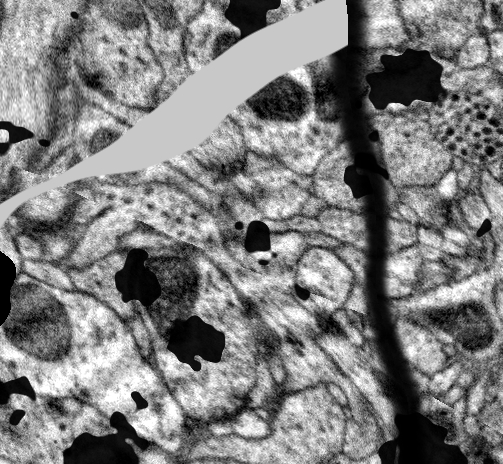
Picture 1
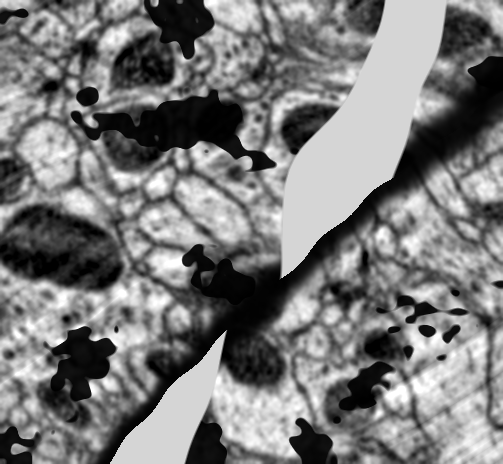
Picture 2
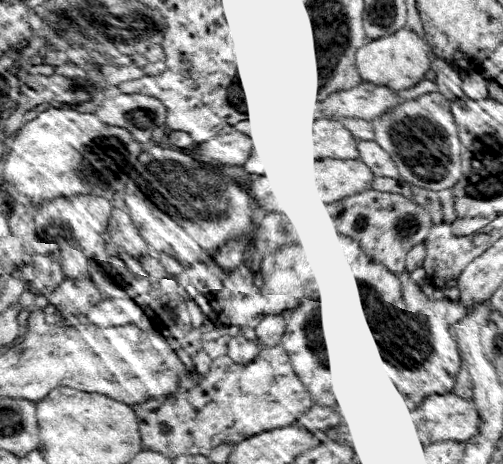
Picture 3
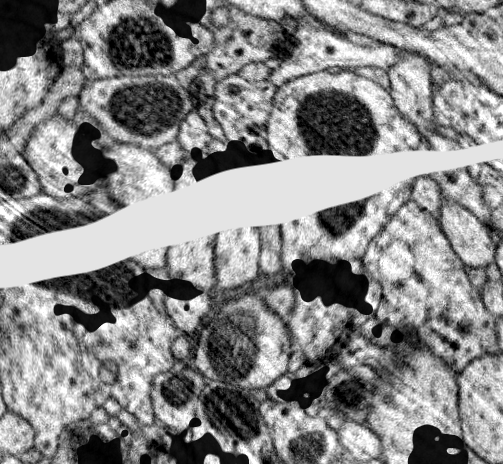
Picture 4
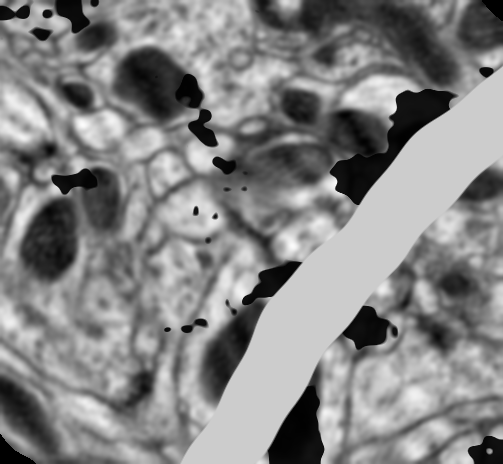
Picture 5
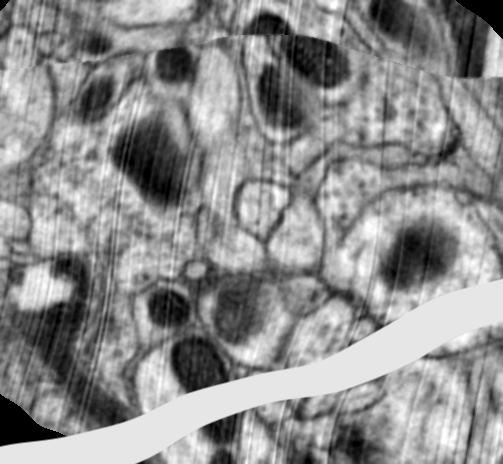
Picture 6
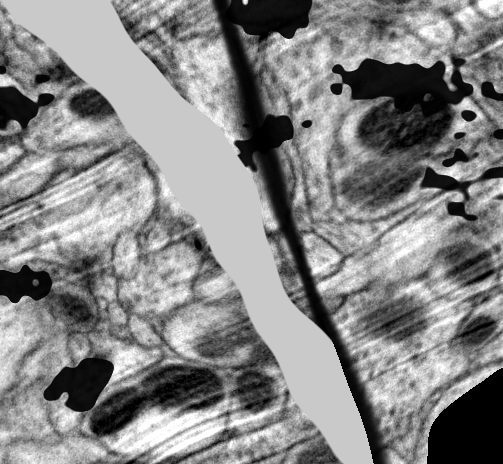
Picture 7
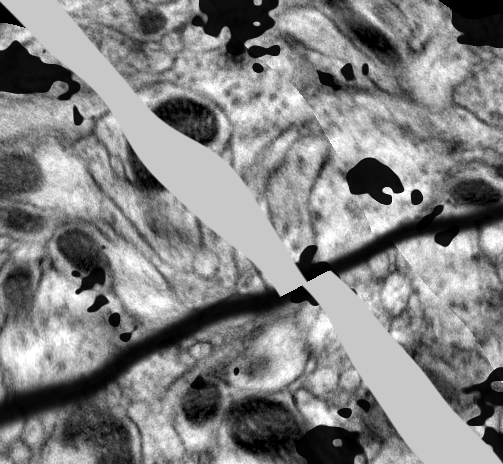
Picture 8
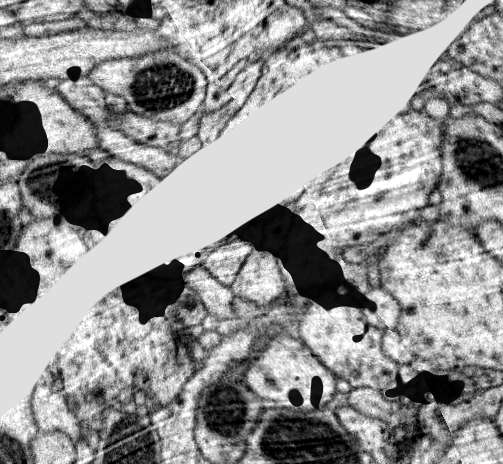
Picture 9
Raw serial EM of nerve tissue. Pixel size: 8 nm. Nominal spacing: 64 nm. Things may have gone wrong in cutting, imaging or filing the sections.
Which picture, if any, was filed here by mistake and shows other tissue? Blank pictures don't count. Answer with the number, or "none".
1

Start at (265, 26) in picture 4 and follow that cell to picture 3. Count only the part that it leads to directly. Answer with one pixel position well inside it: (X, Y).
(446, 257)

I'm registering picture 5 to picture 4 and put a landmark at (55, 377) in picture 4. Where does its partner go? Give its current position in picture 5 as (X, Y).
(215, 13)

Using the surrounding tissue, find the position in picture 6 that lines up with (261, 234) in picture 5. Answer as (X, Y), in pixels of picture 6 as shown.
(327, 290)

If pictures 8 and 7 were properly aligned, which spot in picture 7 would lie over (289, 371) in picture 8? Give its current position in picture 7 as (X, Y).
(177, 341)

